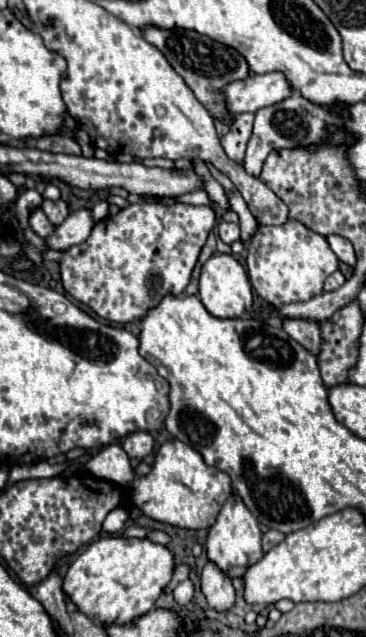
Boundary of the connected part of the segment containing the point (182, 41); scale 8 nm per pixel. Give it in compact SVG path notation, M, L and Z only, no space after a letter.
M147 25L147 27L141 27L139 31L147 43L155 45L165 55L169 65L187 83L193 95L213 113L213 117L225 123L233 121L233 115L225 109L221 101L219 89L235 79L245 79L249 75L249 65L241 53L237 53L233 47L217 43L211 37L201 35L197 31L189 31L189 29L161 29L155 25Z

